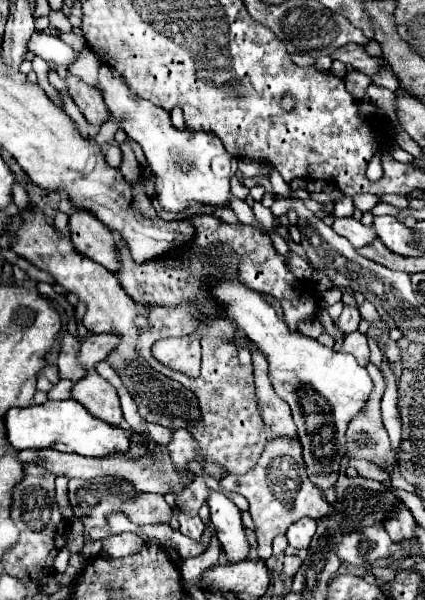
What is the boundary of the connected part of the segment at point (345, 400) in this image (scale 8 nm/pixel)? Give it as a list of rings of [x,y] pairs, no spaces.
[[[231,283],[217,285],[213,295],[227,317],[231,317],[265,353],[269,361],[269,381],[273,383],[275,393],[283,397],[293,411],[311,481],[315,481],[319,489],[335,485],[339,477],[339,461],[347,451],[345,429],[373,391],[373,381],[367,375],[367,369],[351,355],[323,347],[315,339],[303,337],[299,331],[289,331],[283,321],[281,305],[271,295],[255,293],[243,289],[243,285]]]

